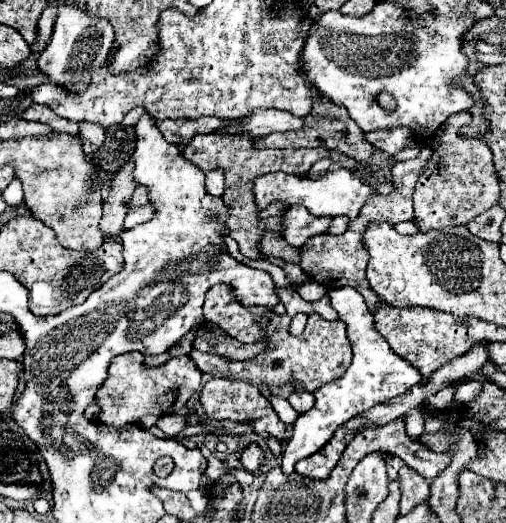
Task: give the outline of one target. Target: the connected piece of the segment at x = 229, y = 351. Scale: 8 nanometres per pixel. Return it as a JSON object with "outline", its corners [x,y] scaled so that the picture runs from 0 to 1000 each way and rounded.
{"outline":[[[405,616],[381,654],[381,665],[397,669],[397,673],[425,673],[437,677],[453,688],[492,688],[504,685],[508,677],[524,673],[532,662],[532,650],[520,646],[516,654],[500,654],[500,658],[476,658],[472,650],[457,646],[449,635],[441,635],[433,623]]]}

